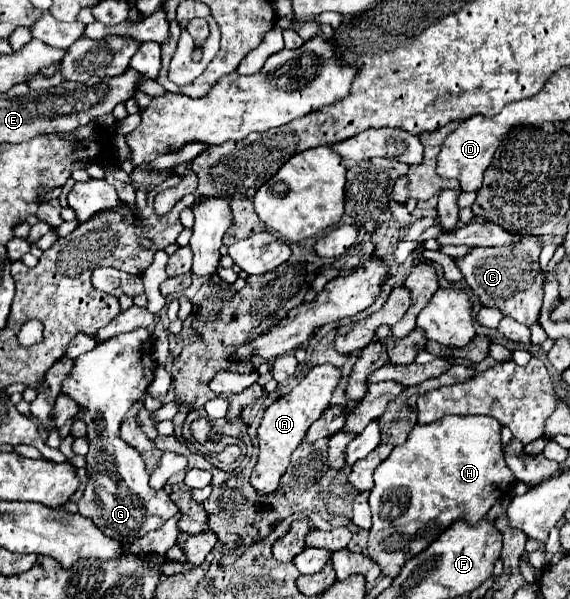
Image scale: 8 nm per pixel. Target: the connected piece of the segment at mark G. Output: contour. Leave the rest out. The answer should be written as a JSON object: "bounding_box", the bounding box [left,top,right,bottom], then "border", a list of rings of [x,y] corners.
{"bounding_box":[62,329,178,539],"border":[[[136,329],[102,341],[96,349],[80,355],[62,385],[62,393],[86,407],[84,421],[88,425],[88,439],[92,441],[86,455],[88,485],[78,507],[84,517],[94,519],[94,523],[98,523],[98,527],[112,539],[140,539],[178,513],[178,507],[170,501],[166,491],[150,489],[140,453],[126,445],[118,433],[126,411],[136,399],[144,397],[146,387],[152,383],[154,367],[156,361],[150,349],[150,333],[146,329]]]}

